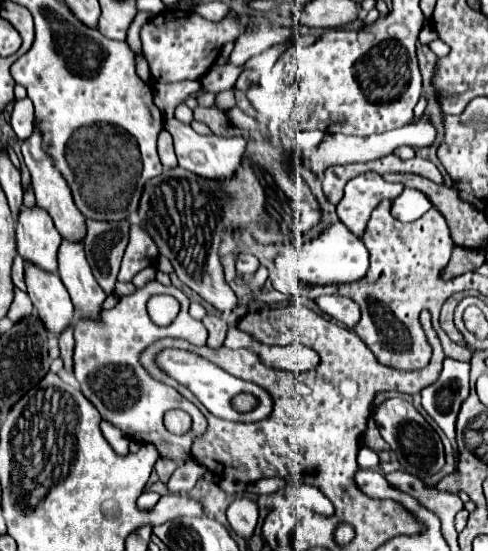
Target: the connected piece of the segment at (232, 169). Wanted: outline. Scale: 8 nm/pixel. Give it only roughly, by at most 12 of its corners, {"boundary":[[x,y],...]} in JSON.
{"boundary":[[169,119],[179,167],[211,181],[237,175],[249,139],[199,135]]}

